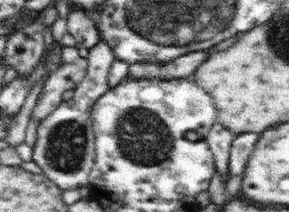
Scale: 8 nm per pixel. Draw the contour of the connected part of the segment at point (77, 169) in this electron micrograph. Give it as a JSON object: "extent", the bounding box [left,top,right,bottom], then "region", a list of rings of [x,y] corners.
{"extent":[32,40,116,191],"region":[[[100,40],[89,49],[88,69],[84,79],[76,86],[74,95],[63,101],[37,125],[37,140],[32,147],[32,160],[35,161],[44,176],[50,179],[62,191],[89,185],[89,176],[95,156],[95,135],[92,129],[91,111],[96,100],[110,87],[106,82],[110,65],[116,56],[107,41]]]}

